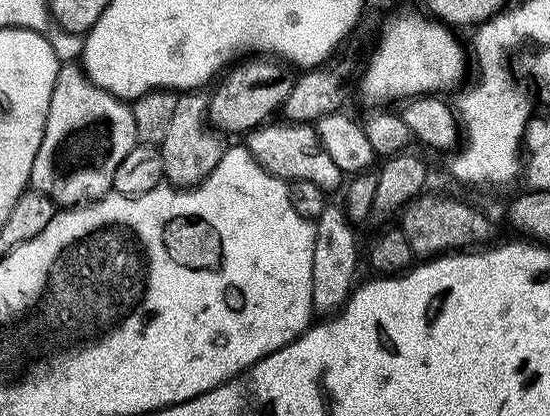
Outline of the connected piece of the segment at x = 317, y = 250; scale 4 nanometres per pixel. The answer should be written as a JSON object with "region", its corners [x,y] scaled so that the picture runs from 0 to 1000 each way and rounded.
{"region":[[[595,490],[589,510],[575,529],[571,615],[567,620],[571,683],[567,721],[573,748],[580,757],[585,752],[585,760],[600,760],[620,748],[645,695],[644,666],[651,659],[651,582],[644,575],[644,558],[647,558],[645,546],[638,541],[622,490],[611,490],[611,495]]]}

